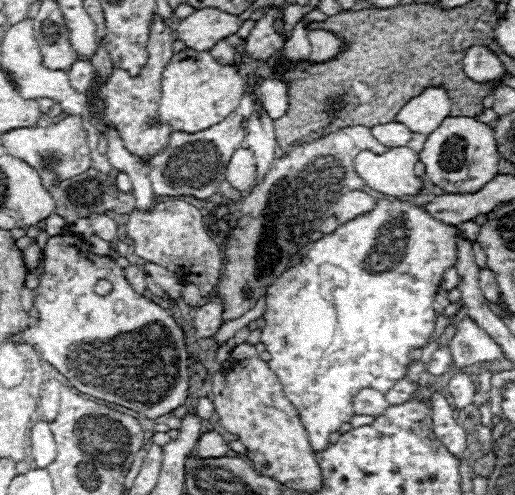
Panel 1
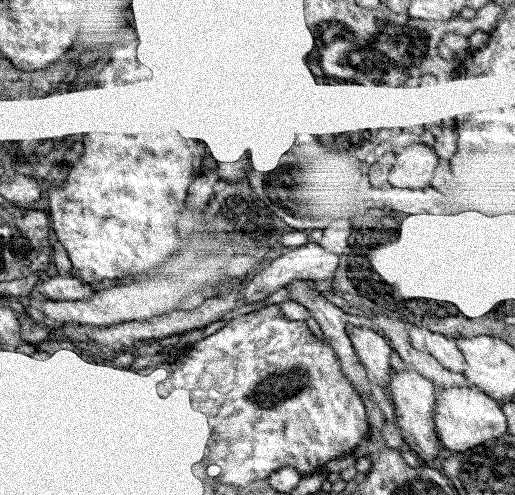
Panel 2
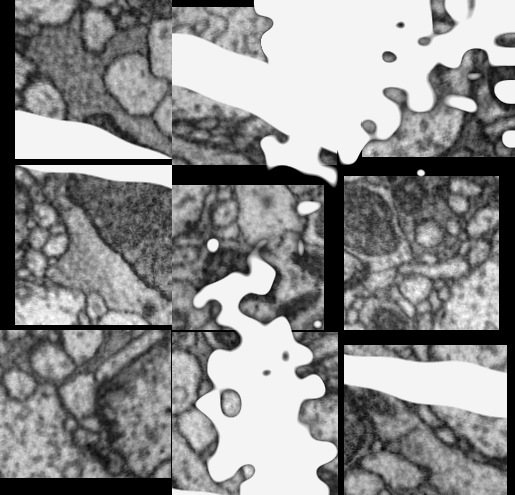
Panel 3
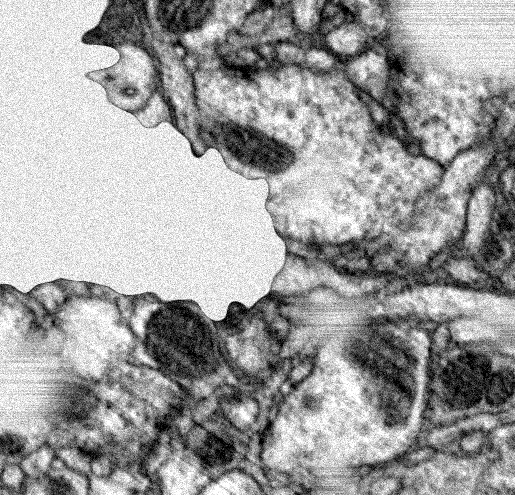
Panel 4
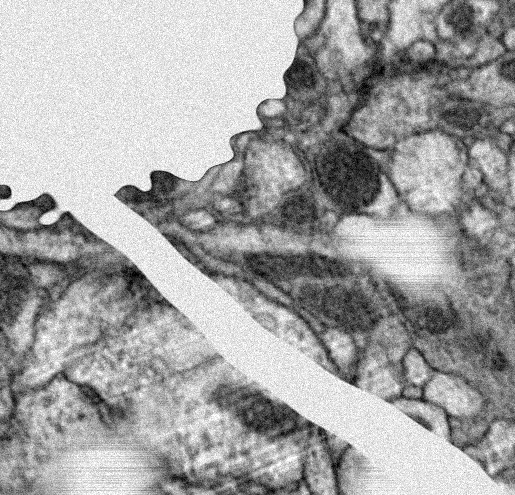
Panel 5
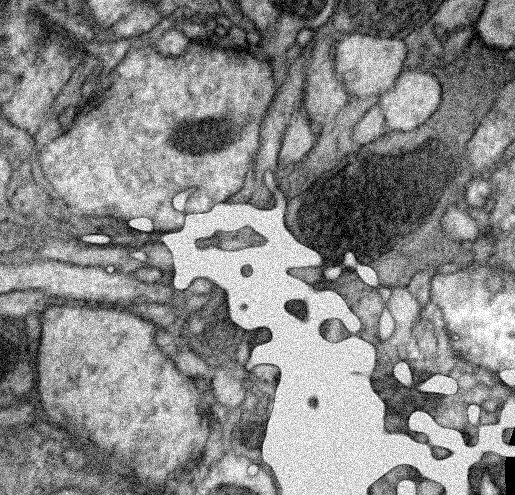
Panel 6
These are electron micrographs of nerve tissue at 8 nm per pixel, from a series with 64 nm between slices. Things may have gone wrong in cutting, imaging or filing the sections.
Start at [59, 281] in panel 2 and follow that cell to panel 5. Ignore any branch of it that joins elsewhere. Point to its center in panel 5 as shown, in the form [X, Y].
[26, 216]

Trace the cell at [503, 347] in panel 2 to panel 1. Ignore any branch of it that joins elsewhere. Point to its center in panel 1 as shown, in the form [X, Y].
[421, 114]

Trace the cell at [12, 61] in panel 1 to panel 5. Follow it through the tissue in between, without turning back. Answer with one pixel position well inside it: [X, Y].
[411, 10]

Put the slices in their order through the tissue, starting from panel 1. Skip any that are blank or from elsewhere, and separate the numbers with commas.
1, 5, 4, 3, 6, 2

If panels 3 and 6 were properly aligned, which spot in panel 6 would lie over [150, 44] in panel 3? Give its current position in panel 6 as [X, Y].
[399, 63]

